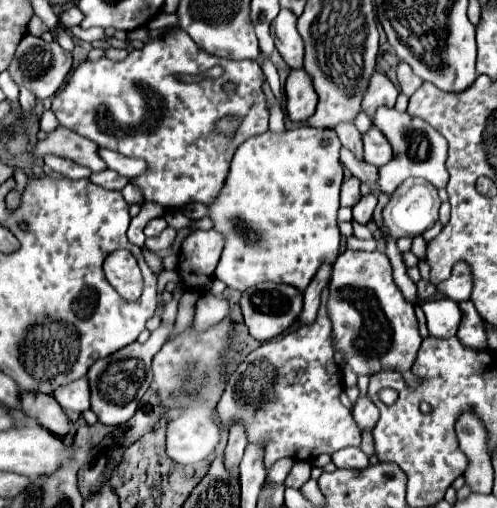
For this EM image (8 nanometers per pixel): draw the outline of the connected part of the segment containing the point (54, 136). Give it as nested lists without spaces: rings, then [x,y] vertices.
[[[59,126],[55,132],[51,132],[47,136],[47,140],[37,142],[33,148],[33,156],[35,158],[45,158],[47,154],[55,154],[55,156],[63,156],[69,158],[81,166],[87,166],[91,172],[99,172],[99,170],[107,170],[105,160],[101,160],[101,156],[97,154],[97,144],[77,136],[75,132]]]

